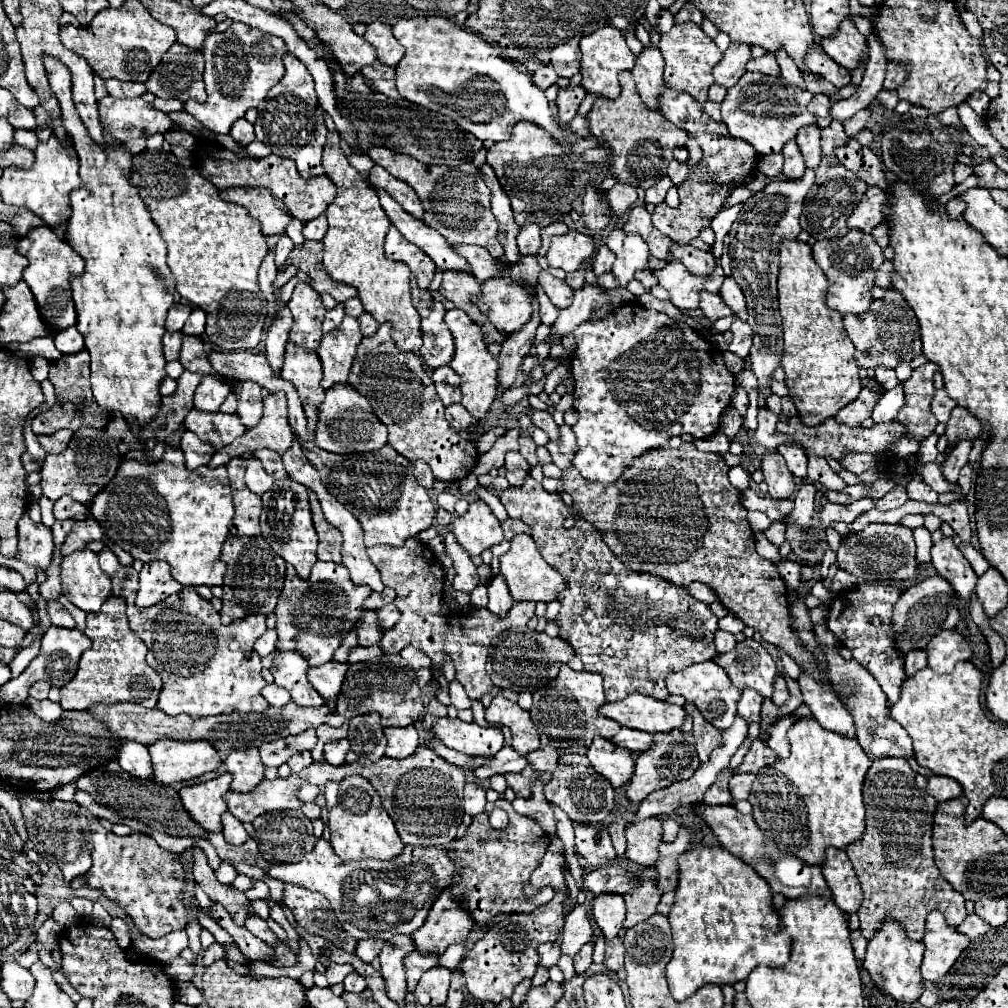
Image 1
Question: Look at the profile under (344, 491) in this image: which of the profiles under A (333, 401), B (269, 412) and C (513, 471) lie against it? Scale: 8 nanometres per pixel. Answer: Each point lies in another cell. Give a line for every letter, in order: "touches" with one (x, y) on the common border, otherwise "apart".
A: touches (344, 453)
B: touches (287, 413)
C: apart

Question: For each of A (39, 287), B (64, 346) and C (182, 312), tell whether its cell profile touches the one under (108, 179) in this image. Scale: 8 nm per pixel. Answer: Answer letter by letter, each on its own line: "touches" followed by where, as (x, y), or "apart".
A: touches (75, 276)
B: touches (80, 334)
C: touches (166, 316)

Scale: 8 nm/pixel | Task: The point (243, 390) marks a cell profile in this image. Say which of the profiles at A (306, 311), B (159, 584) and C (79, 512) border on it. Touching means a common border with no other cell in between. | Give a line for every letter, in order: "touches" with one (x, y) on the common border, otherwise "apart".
A: apart
B: apart
C: apart

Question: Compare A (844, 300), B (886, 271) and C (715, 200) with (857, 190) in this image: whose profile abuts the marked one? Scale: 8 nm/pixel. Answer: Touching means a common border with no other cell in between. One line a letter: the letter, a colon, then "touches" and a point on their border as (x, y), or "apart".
A: touches (833, 236)
B: apart
C: apart

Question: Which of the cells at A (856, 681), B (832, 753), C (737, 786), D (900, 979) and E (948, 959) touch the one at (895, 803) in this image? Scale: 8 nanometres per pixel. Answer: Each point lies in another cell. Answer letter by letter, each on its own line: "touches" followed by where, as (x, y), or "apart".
A: touches (890, 756)
B: touches (864, 808)
C: apart
D: touches (901, 927)
E: touches (944, 918)

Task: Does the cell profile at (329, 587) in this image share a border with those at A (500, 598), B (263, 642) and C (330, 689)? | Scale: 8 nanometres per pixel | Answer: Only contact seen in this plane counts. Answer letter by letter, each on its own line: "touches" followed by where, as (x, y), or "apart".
A: apart
B: touches (277, 639)
C: touches (321, 664)

